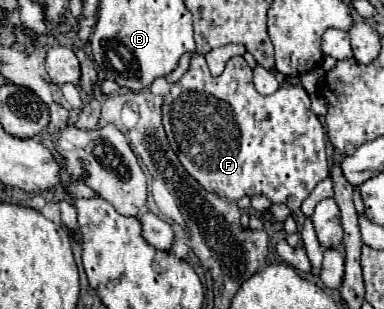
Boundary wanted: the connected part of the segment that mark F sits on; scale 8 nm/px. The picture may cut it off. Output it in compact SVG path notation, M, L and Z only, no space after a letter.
M201 54L191 58L189 70L173 84L163 102L163 126L171 148L183 168L207 190L219 196L239 200L241 196L265 196L275 204L287 204L299 212L301 202L311 194L317 182L329 176L325 154L325 128L311 112L309 94L301 86L281 86L271 96L263 96L253 86L251 68L243 56L233 56L223 74L211 76Z

